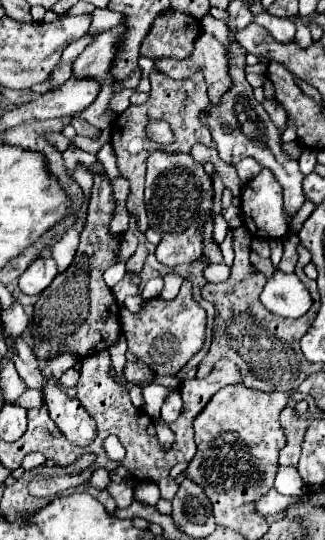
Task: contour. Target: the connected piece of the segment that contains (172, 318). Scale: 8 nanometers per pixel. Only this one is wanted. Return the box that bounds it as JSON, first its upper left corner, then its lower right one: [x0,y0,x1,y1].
[120,280,206,376]

